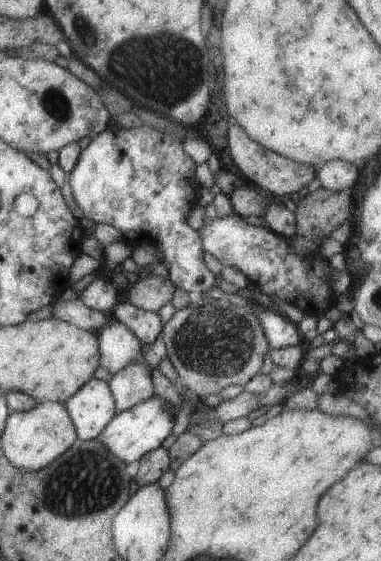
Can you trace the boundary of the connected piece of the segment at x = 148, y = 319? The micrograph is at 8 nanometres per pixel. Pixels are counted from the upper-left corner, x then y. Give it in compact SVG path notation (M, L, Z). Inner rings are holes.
M119 301L112 316L124 324L142 344L152 345L163 330L158 313L136 308L130 302Z

